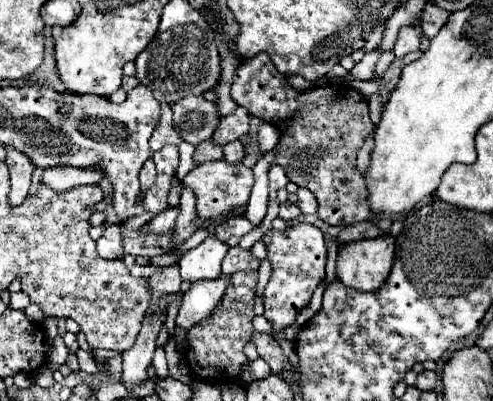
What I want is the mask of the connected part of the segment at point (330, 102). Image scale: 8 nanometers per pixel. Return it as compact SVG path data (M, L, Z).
M257 54L245 60L233 78L233 100L247 108L251 116L279 128L281 138L275 150L267 152L253 166L255 186L247 204L245 218L257 226L265 218L269 198L269 168L279 164L287 178L311 190L319 200L317 216L329 226L349 226L355 222L369 220L369 204L365 204L365 180L355 166L355 158L365 138L373 132L369 120L367 98L349 84L321 84L311 90L297 92L285 76L281 76L267 54Z

